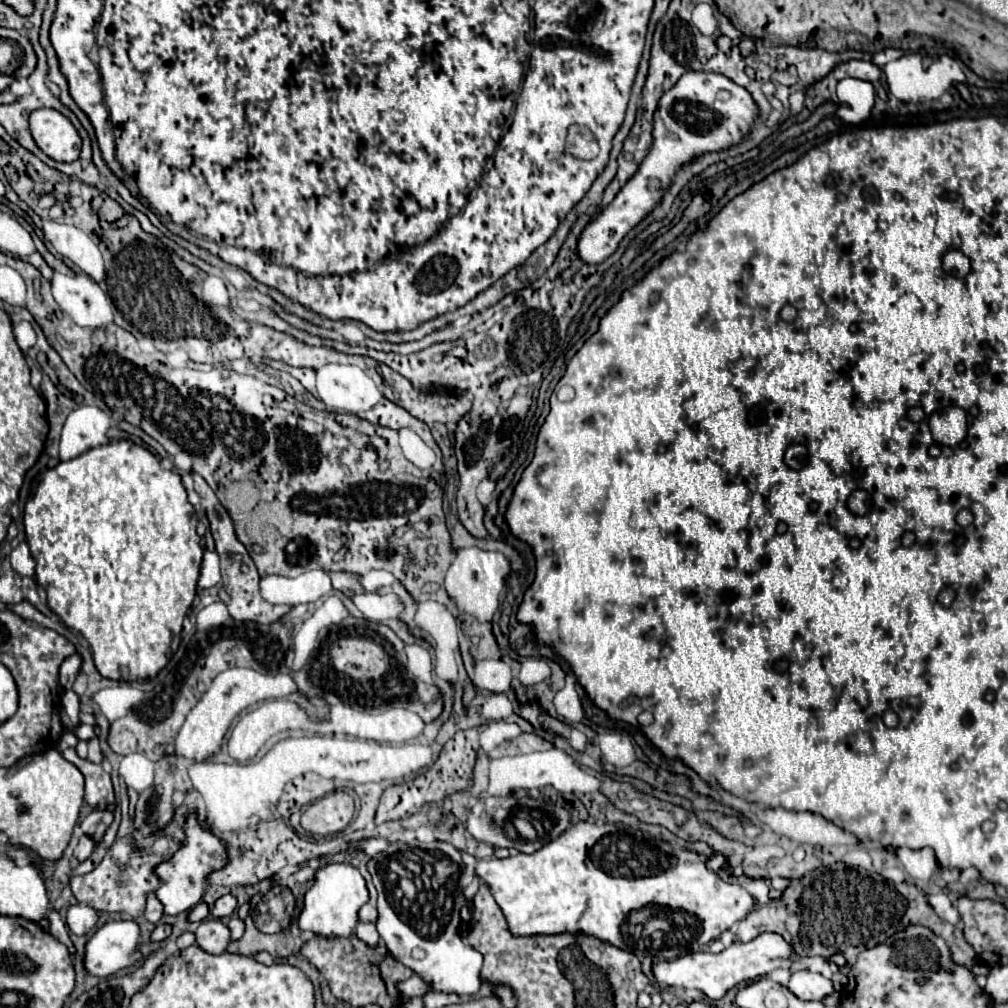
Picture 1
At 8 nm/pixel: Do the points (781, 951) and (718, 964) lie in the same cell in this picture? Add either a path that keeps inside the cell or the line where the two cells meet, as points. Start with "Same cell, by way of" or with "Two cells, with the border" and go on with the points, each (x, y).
Same cell, by way of (778, 950)

